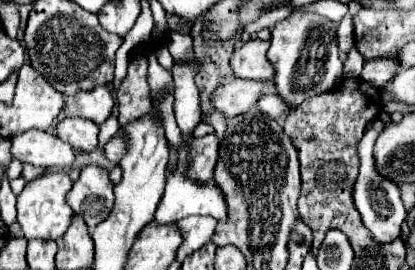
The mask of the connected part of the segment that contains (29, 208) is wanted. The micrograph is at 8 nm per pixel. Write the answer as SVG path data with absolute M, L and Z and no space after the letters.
M52 170L44 176L28 182L18 196L18 222L22 226L22 236L26 240L58 240L66 234L66 228L70 228L70 218L74 218L74 212L66 204L66 194L72 188L72 180L64 170Z

